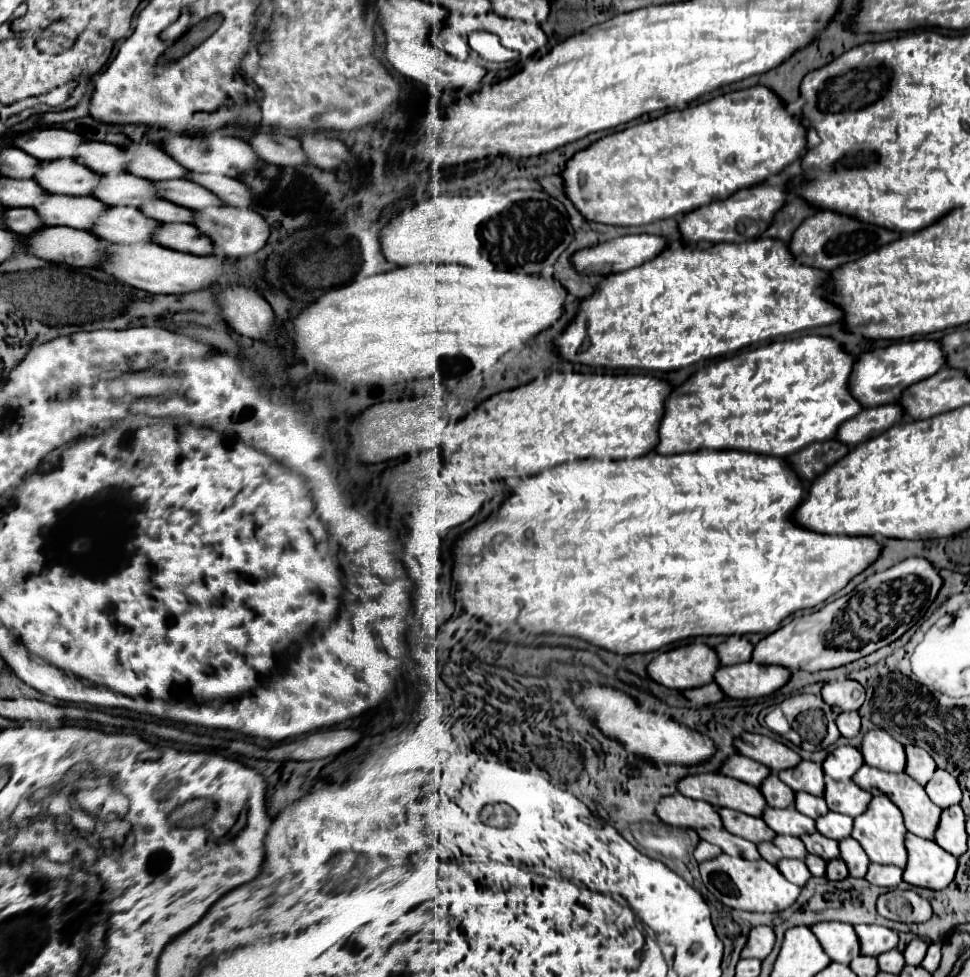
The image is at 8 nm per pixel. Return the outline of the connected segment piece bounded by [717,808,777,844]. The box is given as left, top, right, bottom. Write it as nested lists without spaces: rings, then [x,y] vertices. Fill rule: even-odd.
[[[721,808],[717,810],[721,814],[721,820],[725,824],[725,830],[733,832],[735,836],[741,836],[741,838],[747,838],[755,844],[761,844],[761,842],[769,842],[773,840],[777,834],[765,824],[763,818],[755,818],[755,816],[749,816],[749,814],[743,814],[743,812],[733,812],[729,808]]]

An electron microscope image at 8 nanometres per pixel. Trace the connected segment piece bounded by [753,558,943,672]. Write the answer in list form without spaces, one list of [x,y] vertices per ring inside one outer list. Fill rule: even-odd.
[[[905,558],[893,568],[869,576],[851,594],[825,604],[811,614],[811,624],[791,620],[789,624],[767,634],[755,646],[753,660],[757,664],[781,664],[789,670],[827,670],[855,662],[891,642],[913,628],[921,614],[935,602],[943,580],[937,568],[925,558]],[[841,648],[841,650],[837,650]]]

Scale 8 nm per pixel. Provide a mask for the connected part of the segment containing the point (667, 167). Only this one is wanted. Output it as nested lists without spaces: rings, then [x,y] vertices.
[[[753,86],[685,110],[671,110],[655,120],[603,136],[567,162],[563,172],[565,192],[587,220],[615,226],[641,226],[691,212],[713,200],[725,200],[725,196],[741,188],[749,188],[783,172],[785,166],[799,160],[805,150],[807,128],[801,118],[789,114],[785,102],[771,88]]]

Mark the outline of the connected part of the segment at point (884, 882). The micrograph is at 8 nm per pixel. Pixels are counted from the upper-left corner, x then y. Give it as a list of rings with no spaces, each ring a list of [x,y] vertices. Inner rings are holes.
[[[869,864],[869,872],[865,876],[871,884],[895,888],[903,882],[903,870],[899,866],[883,866],[883,864]]]

